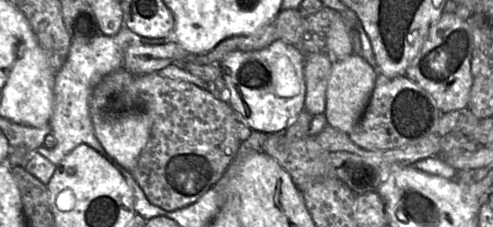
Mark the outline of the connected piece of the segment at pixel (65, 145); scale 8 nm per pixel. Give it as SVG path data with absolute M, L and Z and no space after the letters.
M124 21L116 35L102 34L88 42L72 41L67 59L54 81L54 103L49 125L56 137L56 146L48 149L43 144L36 150L37 153L57 166L77 146L87 144L114 165L116 161L104 150L94 133L91 97L105 77L124 67L124 53L129 44L142 43L139 35L131 31Z

